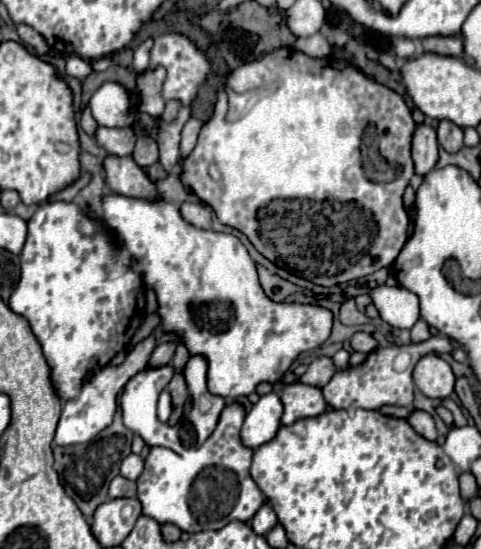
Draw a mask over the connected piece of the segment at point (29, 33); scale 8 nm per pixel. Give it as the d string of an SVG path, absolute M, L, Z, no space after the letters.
M17 25L17 33L19 33L19 37L21 37L21 43L27 45L27 47L31 47L31 49L35 49L37 55L47 53L49 47L47 47L45 39L43 39L33 27L29 27L29 25Z

